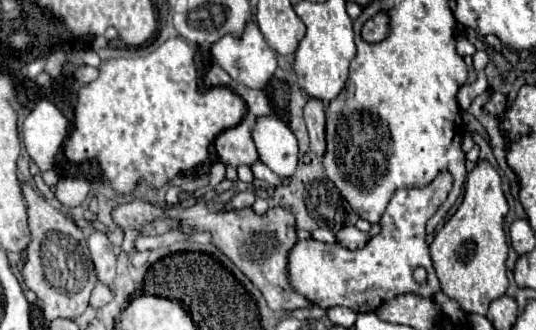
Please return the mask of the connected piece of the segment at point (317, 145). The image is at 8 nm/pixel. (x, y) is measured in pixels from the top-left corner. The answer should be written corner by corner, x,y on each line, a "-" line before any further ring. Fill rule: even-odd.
310,101
304,107
304,119
310,133
310,149
324,157
326,153
326,117
324,117
324,105
320,101

